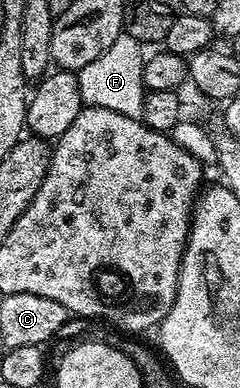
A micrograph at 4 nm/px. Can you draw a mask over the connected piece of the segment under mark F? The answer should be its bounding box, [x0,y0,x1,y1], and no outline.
[77,31,147,118]

